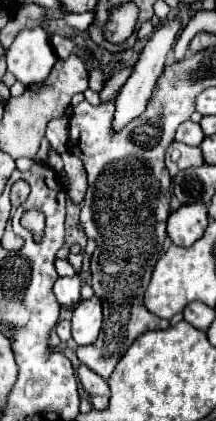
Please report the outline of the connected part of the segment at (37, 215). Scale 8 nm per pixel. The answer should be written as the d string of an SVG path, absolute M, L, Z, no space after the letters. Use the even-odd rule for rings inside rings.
M27 211L23 215L23 227L27 227L35 239L43 237L43 213L41 211Z

